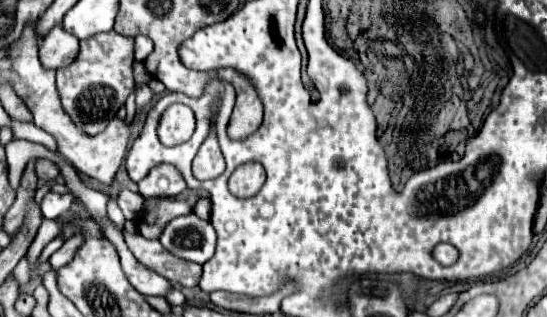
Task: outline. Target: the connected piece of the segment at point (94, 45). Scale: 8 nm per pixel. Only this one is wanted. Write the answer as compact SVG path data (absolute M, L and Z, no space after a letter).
M110 30L82 40L78 58L70 66L58 70L56 86L62 98L62 108L80 130L84 130L90 136L100 134L108 126L108 122L116 116L116 112L120 110L120 106L126 102L126 98L134 88L132 62L134 62L134 38Z

